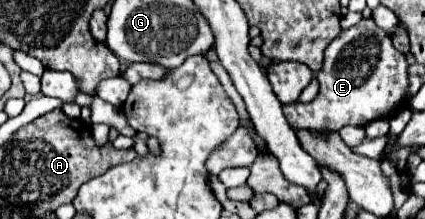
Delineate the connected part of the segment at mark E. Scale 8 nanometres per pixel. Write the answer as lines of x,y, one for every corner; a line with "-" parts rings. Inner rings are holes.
361,19
357,25
341,31
325,49
323,69
315,75
321,85
319,95
311,103
295,101
283,105
283,115
297,131
339,131
345,125
365,127
373,119
389,117
399,109
409,87
407,67
405,55
397,53
389,33
377,27
373,19

